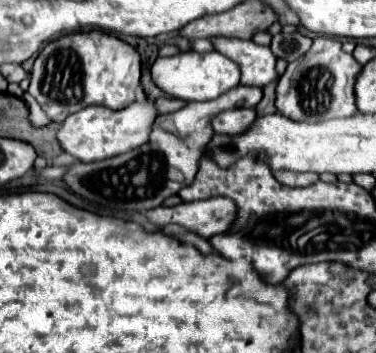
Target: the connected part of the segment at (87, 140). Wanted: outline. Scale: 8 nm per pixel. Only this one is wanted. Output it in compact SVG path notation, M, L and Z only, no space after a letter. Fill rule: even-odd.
M153 100L129 104L127 108L123 108L119 112L111 112L109 108L91 106L91 108L83 108L75 114L67 116L67 120L61 124L61 128L57 132L57 138L61 142L61 148L65 152L69 152L71 156L79 158L81 162L95 162L95 160L111 158L111 156L117 156L117 154L143 146L149 140L149 134L151 134L151 128L153 128L153 122L157 116L159 116L159 112L157 112Z

